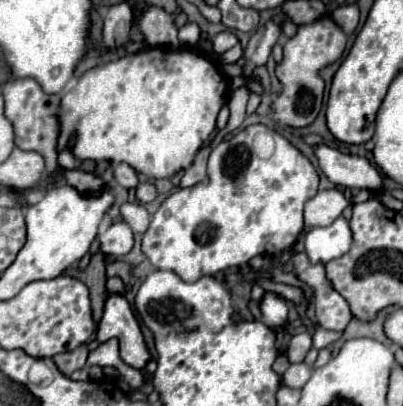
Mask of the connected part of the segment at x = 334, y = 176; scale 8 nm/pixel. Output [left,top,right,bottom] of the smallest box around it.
[314,145,384,191]

